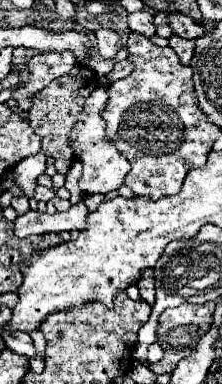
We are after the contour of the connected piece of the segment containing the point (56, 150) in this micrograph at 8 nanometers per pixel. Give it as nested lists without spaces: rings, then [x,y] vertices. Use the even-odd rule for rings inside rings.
[[[88,66],[78,68],[84,74],[66,74],[58,80],[54,80],[52,84],[48,84],[40,96],[34,98],[34,106],[28,110],[28,120],[30,126],[34,128],[34,132],[42,138],[42,152],[46,156],[54,158],[54,166],[58,170],[58,174],[64,174],[70,170],[72,162],[74,162],[74,152],[70,148],[68,142],[68,132],[72,130],[74,122],[78,120],[78,112],[84,106],[84,100],[92,94],[92,90],[98,86],[98,76],[96,72],[88,70]]]

